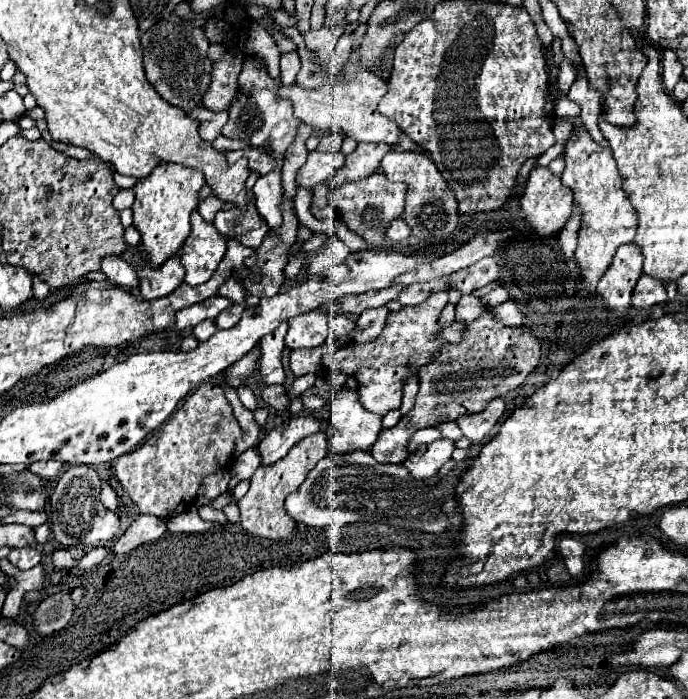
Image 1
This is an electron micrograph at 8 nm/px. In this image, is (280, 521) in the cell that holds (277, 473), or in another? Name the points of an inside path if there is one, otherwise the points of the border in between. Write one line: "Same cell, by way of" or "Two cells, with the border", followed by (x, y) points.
Same cell, by way of (268, 493)

